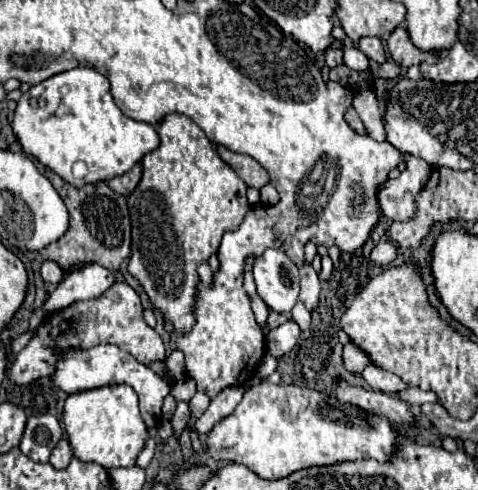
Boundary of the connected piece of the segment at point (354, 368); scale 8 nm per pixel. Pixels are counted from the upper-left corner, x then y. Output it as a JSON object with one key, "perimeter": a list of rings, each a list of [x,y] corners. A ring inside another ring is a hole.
{"perimeter":[[[348,342],[344,344],[344,352],[342,352],[342,362],[344,362],[344,368],[350,372],[350,374],[362,374],[366,366],[370,366],[370,358],[366,356],[364,350],[360,350],[354,342]]]}

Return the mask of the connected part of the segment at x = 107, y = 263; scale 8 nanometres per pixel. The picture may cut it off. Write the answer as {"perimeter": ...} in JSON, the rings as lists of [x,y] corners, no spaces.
{"perimeter":[[[46,170],[46,178],[52,182],[60,198],[64,200],[70,212],[70,228],[62,238],[48,244],[40,254],[44,260],[56,262],[64,272],[72,272],[82,268],[84,264],[96,262],[104,268],[118,270],[120,264],[130,256],[130,216],[126,198],[116,194],[106,182],[86,184],[82,188],[74,188],[72,184],[64,182],[52,170]]]}

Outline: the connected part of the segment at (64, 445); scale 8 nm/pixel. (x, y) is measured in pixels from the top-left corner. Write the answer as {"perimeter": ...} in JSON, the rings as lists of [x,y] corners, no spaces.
{"perimeter":[[[60,440],[58,442],[58,446],[52,450],[52,454],[50,454],[50,464],[54,466],[54,468],[58,468],[58,470],[62,470],[62,468],[66,468],[68,464],[70,464],[70,460],[72,460],[72,448],[70,448],[70,444],[68,444],[68,440]]]}

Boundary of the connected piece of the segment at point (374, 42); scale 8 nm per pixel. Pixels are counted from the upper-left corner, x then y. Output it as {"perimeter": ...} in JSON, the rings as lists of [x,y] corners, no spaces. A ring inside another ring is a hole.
{"perimeter":[[[372,36],[362,38],[360,40],[360,50],[376,64],[384,64],[386,62],[386,54],[384,54],[384,46],[382,46],[380,38],[372,38]]]}

